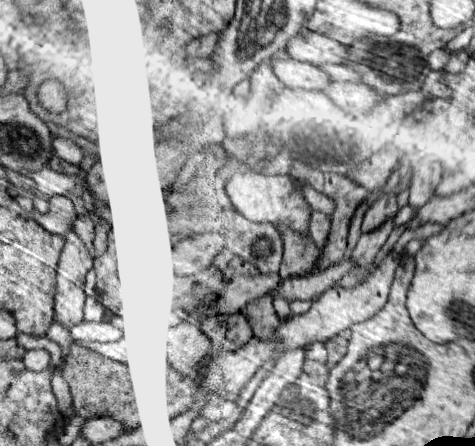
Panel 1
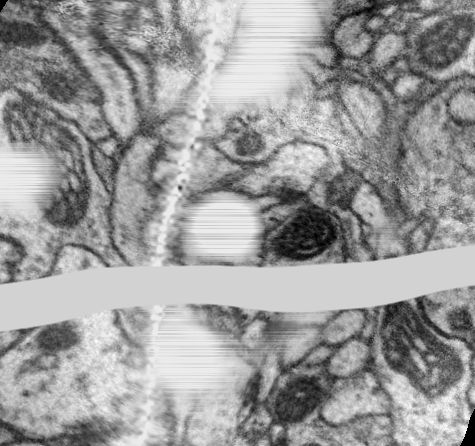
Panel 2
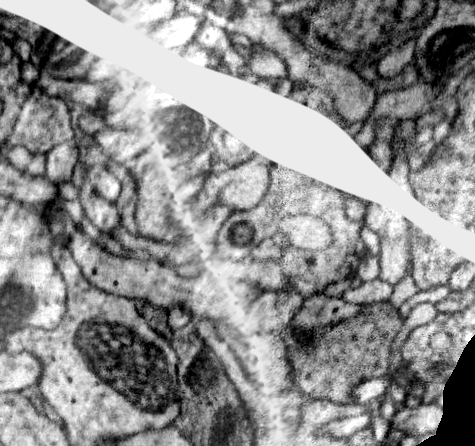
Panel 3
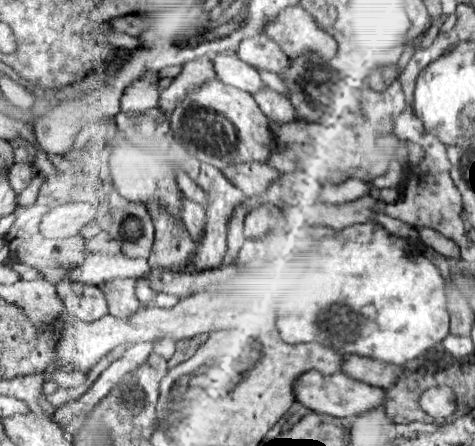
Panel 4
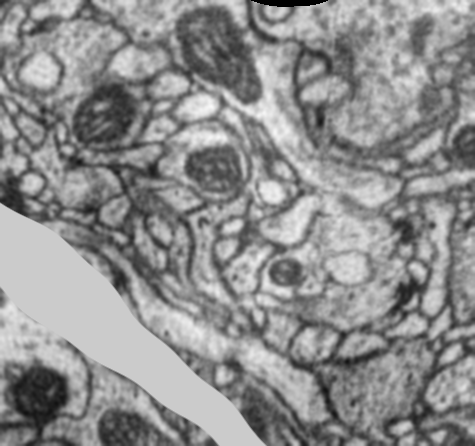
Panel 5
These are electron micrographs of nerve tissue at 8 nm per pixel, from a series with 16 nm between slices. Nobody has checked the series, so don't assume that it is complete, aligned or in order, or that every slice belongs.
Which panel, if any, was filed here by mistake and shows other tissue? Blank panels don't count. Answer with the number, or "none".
none

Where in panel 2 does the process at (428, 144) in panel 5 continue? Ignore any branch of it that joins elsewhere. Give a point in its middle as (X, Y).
(404, 86)

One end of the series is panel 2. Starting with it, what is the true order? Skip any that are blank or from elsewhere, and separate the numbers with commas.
2, 1, 4, 3, 5

